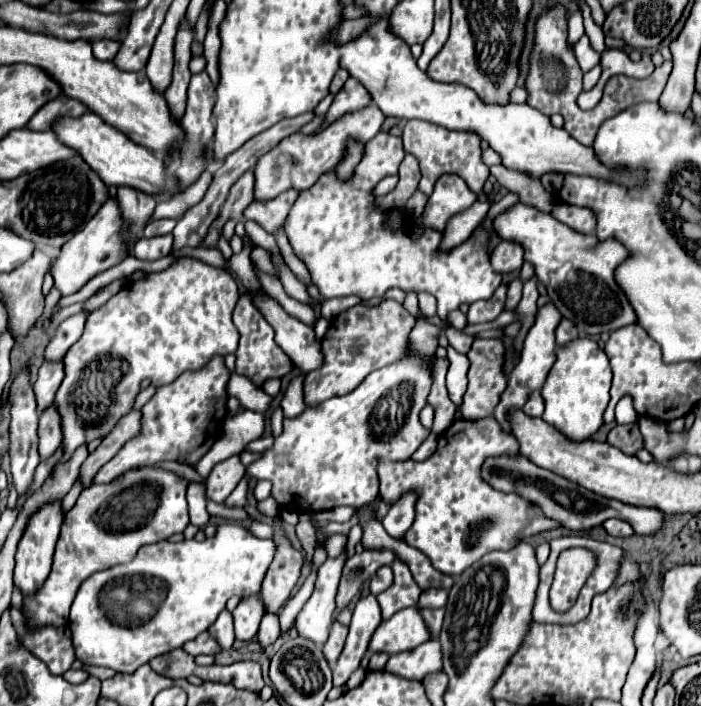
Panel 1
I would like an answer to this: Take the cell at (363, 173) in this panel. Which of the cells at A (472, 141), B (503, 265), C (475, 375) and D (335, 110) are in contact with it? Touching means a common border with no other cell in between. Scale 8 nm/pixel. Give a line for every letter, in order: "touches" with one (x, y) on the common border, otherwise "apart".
A: touches (403, 145)
B: touches (491, 266)
C: touches (471, 345)
D: apart

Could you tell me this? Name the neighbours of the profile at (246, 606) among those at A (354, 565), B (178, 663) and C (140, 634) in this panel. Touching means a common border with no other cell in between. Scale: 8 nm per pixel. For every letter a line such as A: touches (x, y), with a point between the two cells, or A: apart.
A: apart
B: apart
C: touches (250, 595)

